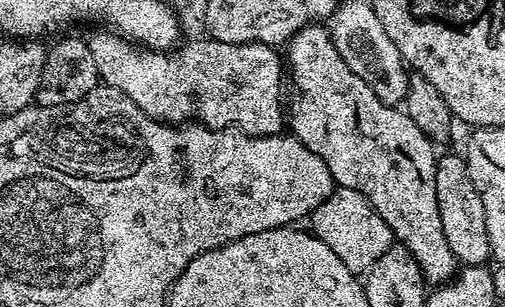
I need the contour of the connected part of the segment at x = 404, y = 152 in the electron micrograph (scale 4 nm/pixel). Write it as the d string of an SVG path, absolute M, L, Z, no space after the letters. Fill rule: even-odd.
M318 22L307 24L290 39L286 50L288 76L294 79L294 105L288 108L289 131L308 146L312 154L322 159L337 187L356 190L366 196L376 214L391 227L395 241L416 258L427 285L441 286L453 280L460 265L452 254L452 246L448 246L448 238L444 238L440 206L436 206L438 156L434 141L427 138L416 122L412 122L406 111L376 98L372 86L368 86L360 74L352 74L352 70L348 70L348 62L340 58L340 50L336 50L332 42L329 27Z

